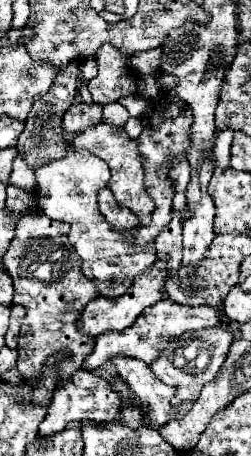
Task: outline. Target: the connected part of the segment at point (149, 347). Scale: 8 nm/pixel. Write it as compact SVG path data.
M160 300L154 306L146 308L134 322L134 326L122 330L122 332L106 332L100 334L96 338L96 346L94 350L84 358L82 362L82 370L98 370L102 364L110 362L116 356L128 356L128 358L138 358L146 364L154 362L154 358L158 358L158 354L166 348L166 344L174 338L178 338L180 334L188 332L188 330L200 330L200 328L214 328L220 324L220 316L224 314L224 302L218 302L218 306L196 306L196 308L188 308L188 306L178 306L170 300Z

